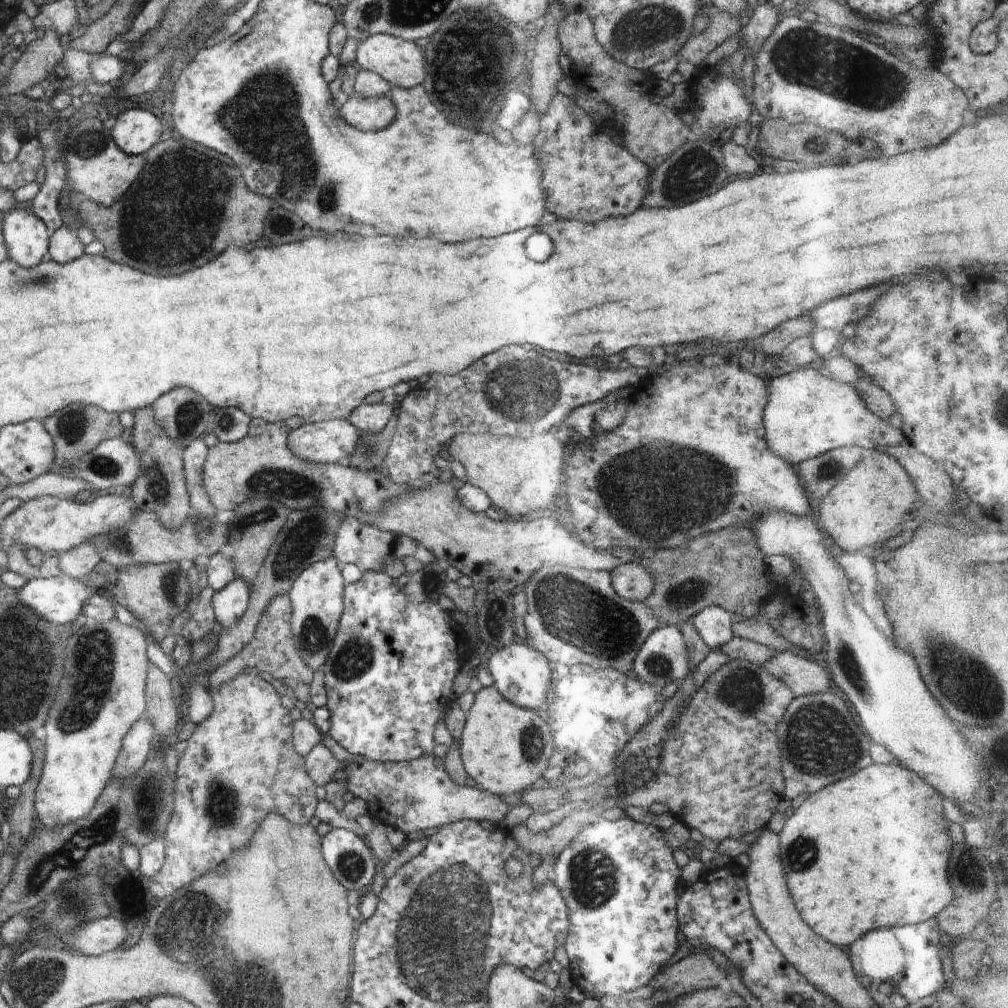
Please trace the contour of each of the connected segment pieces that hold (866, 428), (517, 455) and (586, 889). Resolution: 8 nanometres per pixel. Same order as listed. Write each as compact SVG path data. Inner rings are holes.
M816 366L800 367L771 379L769 398L764 410L764 438L769 452L786 460L794 468L809 458L844 446L878 448L904 440L901 429L874 416L856 394L856 390L839 380L822 375Z
M554 430L542 434L542 440L536 442L528 442L522 438L506 438L506 436L489 434L460 434L451 438L448 446L451 454L451 460L458 460L464 466L465 482L479 487L484 490L491 500L491 504L498 508L507 518L526 518L530 510L538 510L544 508L546 504L552 506L552 500L556 500L556 496L560 497L560 492L566 492L564 484L566 484L564 476L566 476L566 448L564 444L555 436Z
M624 816L588 824L556 857L550 885L559 888L570 920L564 950L570 959L573 982L586 996L618 999L626 992L647 986L676 952L682 937L677 918L681 877L672 853L662 829Z

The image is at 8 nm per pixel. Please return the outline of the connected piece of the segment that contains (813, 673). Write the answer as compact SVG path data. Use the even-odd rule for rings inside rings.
M789 649L773 653L774 656L763 665L764 670L785 682L796 697L829 690L831 678L823 660L814 662Z

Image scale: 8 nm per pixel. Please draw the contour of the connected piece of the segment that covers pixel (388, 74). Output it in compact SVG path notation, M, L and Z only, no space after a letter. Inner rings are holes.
M378 33L362 40L356 49L354 62L358 68L379 74L394 87L409 89L421 84L426 76L426 57L422 47L412 41Z

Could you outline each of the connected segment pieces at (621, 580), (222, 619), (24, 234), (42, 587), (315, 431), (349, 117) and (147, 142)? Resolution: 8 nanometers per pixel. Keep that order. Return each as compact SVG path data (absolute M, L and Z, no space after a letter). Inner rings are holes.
M640 560L630 561L614 568L611 580L616 594L629 601L645 602L654 590L651 573Z
M235 578L221 591L212 593L212 608L218 628L228 630L246 612L250 600L250 584Z
M26 205L21 207L4 216L5 244L9 248L10 260L32 268L50 259L50 238L54 232L50 232L32 211L25 210Z
M62 575L36 577L18 590L18 598L34 614L56 624L72 624L82 613L90 594L97 592L80 579Z
M347 419L303 423L289 432L288 448L296 458L315 463L343 464L356 450L360 431Z
M356 94L339 103L338 114L346 124L360 131L379 131L396 120L394 98L384 95L362 98Z
M128 109L115 118L110 135L126 154L144 155L159 143L163 124L154 114L144 109Z

